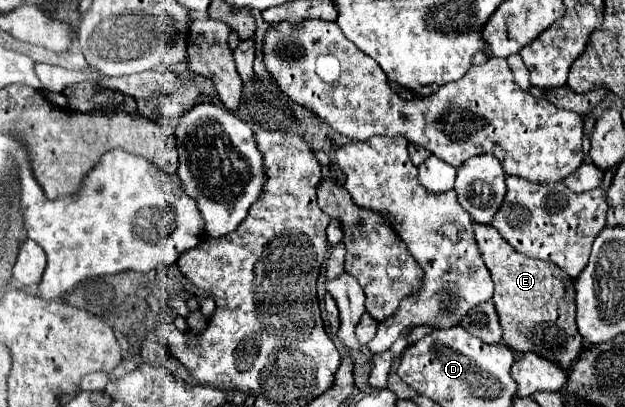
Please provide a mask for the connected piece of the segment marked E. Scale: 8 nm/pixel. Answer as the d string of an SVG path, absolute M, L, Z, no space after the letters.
M473 223L473 227L479 251L495 283L493 303L503 327L503 343L515 353L535 353L563 369L571 367L585 345L575 325L573 279L551 261L519 255L495 227L479 223Z

